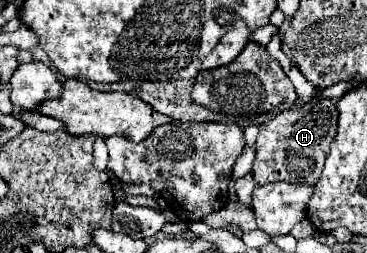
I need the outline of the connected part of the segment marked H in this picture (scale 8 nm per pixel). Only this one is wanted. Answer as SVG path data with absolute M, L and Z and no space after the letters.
M311 99L265 121L259 127L259 137L255 143L255 161L251 169L255 183L261 187L279 181L315 185L321 177L323 163L335 139L335 131L337 107L331 99Z

